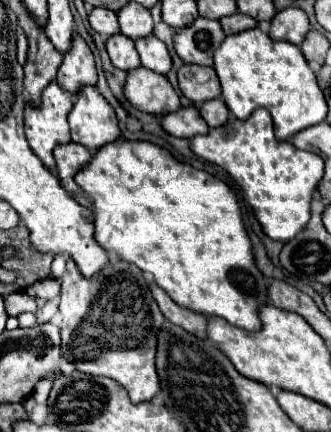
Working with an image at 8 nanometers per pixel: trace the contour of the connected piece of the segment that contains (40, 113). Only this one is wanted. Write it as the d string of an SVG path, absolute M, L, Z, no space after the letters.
M51 82L43 94L41 94L41 108L33 108L31 104L25 106L25 136L27 142L31 146L31 150L39 156L39 160L43 162L43 166L47 166L49 170L55 170L55 160L53 160L53 148L57 144L67 144L69 138L69 124L67 124L67 116L73 108L73 96L69 92L65 92L63 88L59 88L59 84Z

